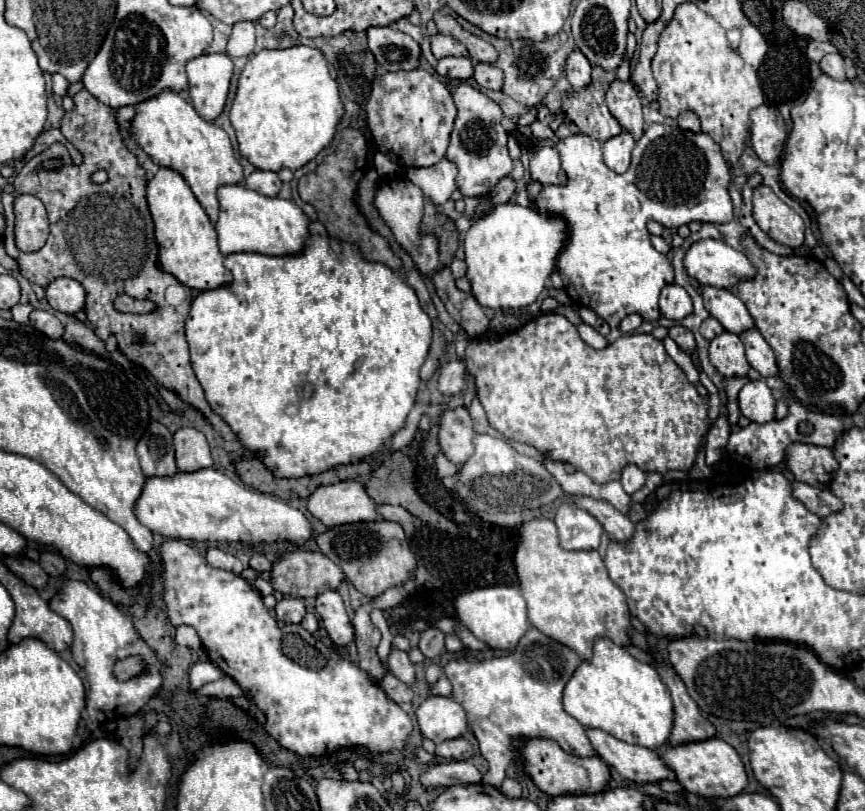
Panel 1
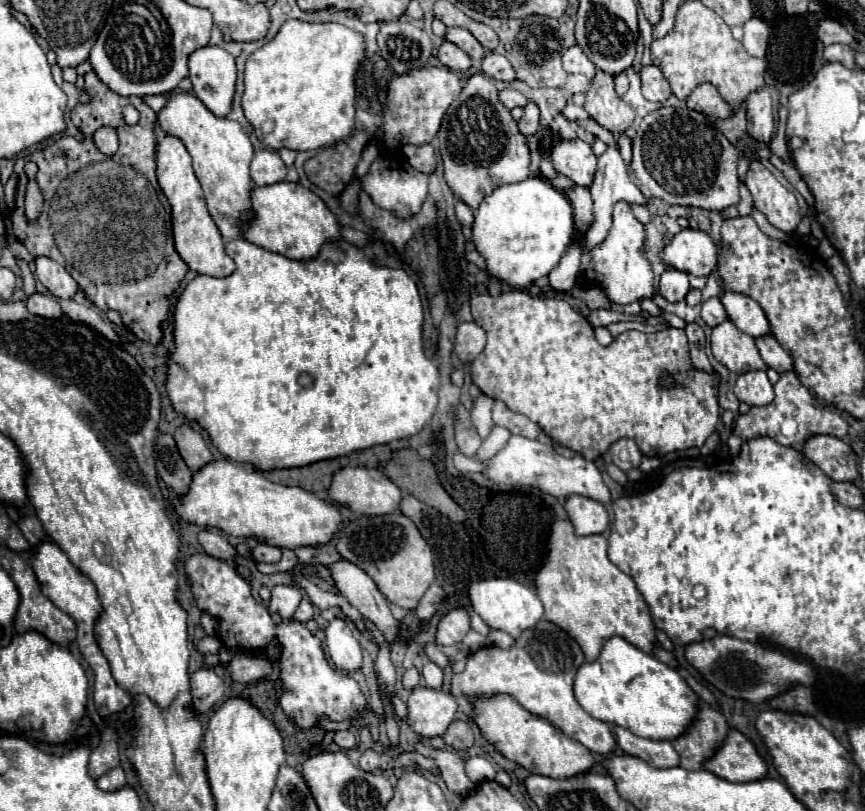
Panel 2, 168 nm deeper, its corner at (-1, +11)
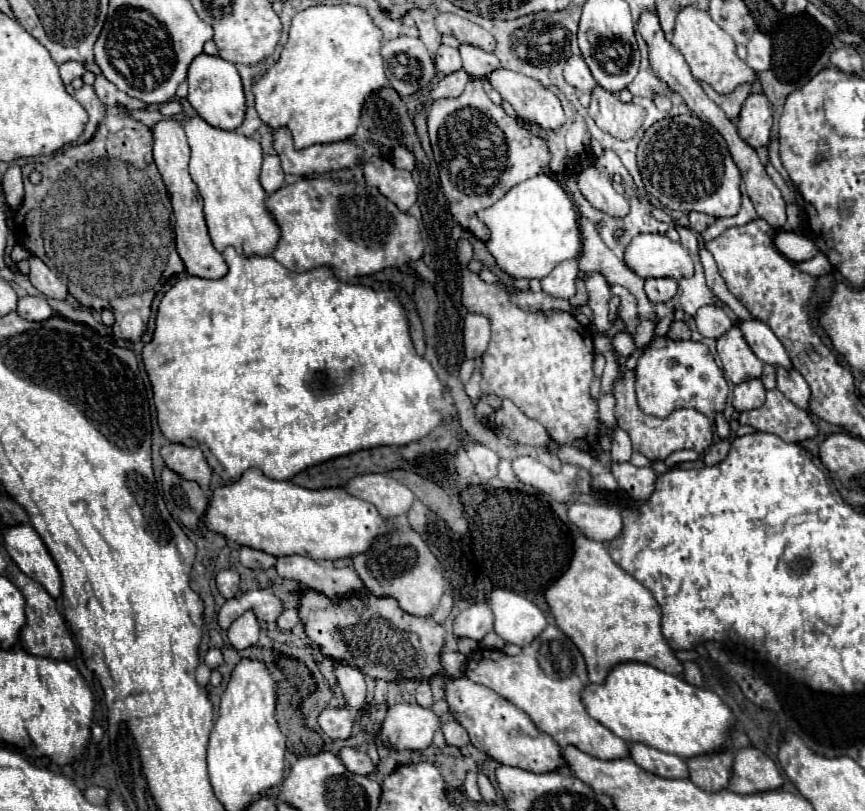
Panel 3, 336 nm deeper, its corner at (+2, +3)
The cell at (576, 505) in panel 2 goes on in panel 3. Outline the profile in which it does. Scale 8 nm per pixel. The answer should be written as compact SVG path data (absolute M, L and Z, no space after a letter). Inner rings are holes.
M570 503L568 519L592 541L612 541L622 531L622 517L618 507Z

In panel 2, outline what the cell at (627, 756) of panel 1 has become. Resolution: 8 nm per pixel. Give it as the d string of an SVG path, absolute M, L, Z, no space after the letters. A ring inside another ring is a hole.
M615 727L615 739L617 745L621 747L623 753L633 755L643 759L645 763L649 763L651 767L657 769L671 769L679 765L679 755L673 749L671 741L653 741L653 739L643 739L633 735L629 729L623 727Z

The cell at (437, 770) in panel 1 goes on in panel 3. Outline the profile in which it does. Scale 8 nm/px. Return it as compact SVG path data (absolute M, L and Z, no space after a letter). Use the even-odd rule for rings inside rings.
M344 747L340 751L340 759L346 765L346 769L352 771L352 773L356 773L356 775L370 775L370 773L378 771L378 765L374 765L372 759L366 753L354 751L350 747Z

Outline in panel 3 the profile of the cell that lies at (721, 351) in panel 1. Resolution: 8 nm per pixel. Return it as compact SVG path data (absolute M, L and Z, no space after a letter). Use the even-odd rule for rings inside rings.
M734 325L722 337L718 337L718 357L726 369L732 383L742 383L762 375L764 363L754 355L754 351L744 341L740 329Z

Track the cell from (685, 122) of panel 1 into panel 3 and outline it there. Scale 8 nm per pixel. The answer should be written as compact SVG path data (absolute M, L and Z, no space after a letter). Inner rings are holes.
M702 83L702 89L704 89L706 95L728 115L728 119L734 119L734 117L740 113L744 99L750 95L752 85L742 85L742 87L738 87L738 89L736 89L734 93L730 93L730 95L718 95L708 83Z

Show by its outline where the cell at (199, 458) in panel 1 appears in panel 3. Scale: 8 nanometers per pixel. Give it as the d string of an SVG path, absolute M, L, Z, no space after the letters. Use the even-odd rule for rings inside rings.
M170 443L170 445L162 447L162 457L164 457L164 463L172 471L178 471L178 475L182 475L184 479L196 481L202 487L202 491L210 489L212 469L210 469L204 453L198 447Z

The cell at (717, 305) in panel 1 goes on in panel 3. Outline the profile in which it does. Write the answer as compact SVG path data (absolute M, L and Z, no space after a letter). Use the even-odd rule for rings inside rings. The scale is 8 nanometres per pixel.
M742 319L738 323L738 327L758 359L762 359L764 363L770 363L774 367L776 365L792 367L784 345L780 343L780 339L774 335L774 331L766 323L762 323L758 319L746 319L746 321Z

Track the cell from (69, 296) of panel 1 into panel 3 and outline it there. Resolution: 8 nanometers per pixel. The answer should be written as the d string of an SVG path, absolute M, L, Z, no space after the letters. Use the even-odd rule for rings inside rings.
M30 257L30 283L46 297L52 299L66 299L68 289L66 285L38 259L38 257Z

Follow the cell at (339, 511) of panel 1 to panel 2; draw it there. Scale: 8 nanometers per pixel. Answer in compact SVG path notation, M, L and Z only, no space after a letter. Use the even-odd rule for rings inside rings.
M343 467L333 475L333 483L329 487L329 497L335 503L347 505L351 511L359 511L365 515L387 515L399 507L401 489L389 477L385 477L379 469Z

